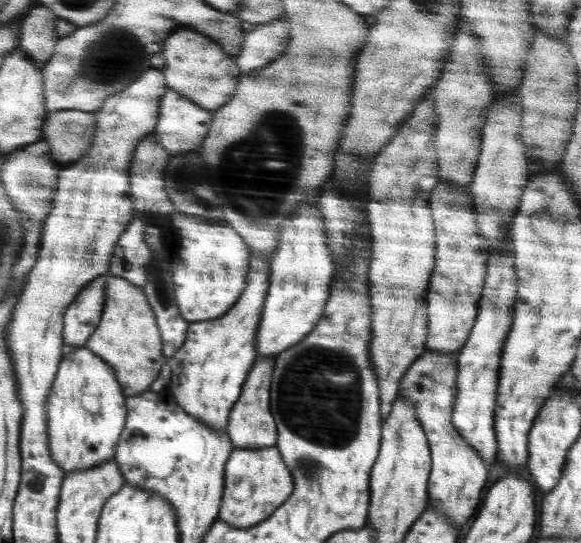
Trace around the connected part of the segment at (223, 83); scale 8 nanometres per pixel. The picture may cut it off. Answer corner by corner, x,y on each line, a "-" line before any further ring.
178,27
178,30
174,30
173,34
166,39
161,54
166,60
161,71
169,88
178,91
202,108
214,112
225,106
237,92
237,84
242,76
238,68
238,60
202,32
192,27

